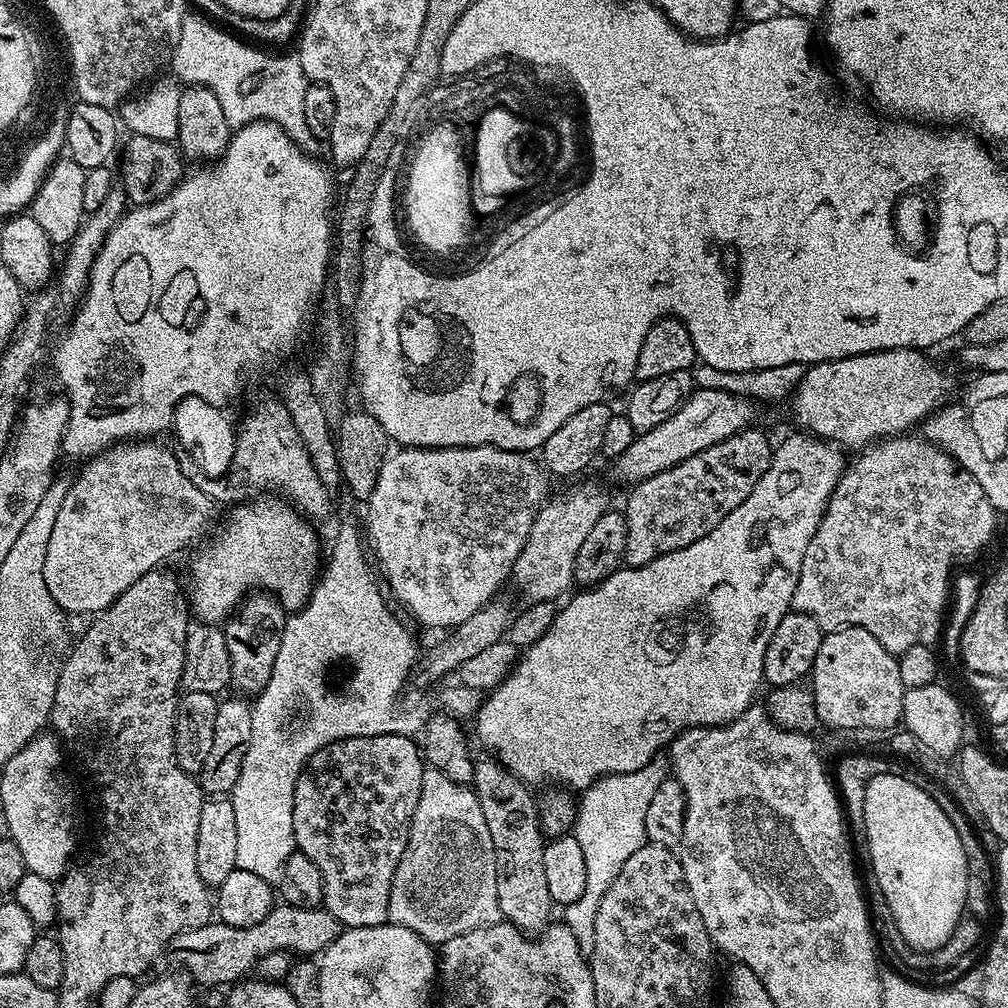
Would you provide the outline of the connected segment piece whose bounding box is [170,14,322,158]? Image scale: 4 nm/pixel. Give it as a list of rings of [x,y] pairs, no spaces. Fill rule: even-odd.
[[[188,14],[184,17],[182,34],[178,34],[178,46],[172,52],[170,69],[172,68],[173,73],[171,72],[171,75],[181,85],[196,85],[210,90],[218,98],[219,105],[226,114],[226,122],[233,129],[243,128],[244,125],[253,124],[256,121],[271,121],[277,124],[301,151],[307,153],[309,157],[319,157],[320,148],[322,152],[321,137],[310,134],[310,126],[306,126],[306,117],[304,117],[306,90],[310,81],[302,70],[299,55],[271,56],[268,53],[271,51],[245,42],[239,35],[213,22],[207,15],[195,15]]]

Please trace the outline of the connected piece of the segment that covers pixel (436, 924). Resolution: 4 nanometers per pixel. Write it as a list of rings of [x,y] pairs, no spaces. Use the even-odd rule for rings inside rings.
[[[428,766],[424,770],[422,798],[418,798],[418,810],[414,810],[410,838],[398,862],[398,870],[394,870],[390,886],[388,919],[391,923],[414,930],[414,934],[423,936],[433,946],[443,946],[458,934],[499,924],[502,920],[498,906],[498,874],[493,839],[490,838],[479,799],[469,785],[455,784],[436,766]]]

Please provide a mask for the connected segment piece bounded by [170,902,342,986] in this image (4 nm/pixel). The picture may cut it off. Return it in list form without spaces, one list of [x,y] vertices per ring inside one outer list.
[[[282,902],[255,926],[234,928],[229,924],[209,922],[201,928],[179,932],[170,945],[170,956],[172,952],[172,960],[176,963],[173,965],[186,970],[197,985],[232,986],[243,981],[257,962],[272,953],[293,952],[298,956],[323,953],[341,931],[342,926],[323,907],[292,907]]]

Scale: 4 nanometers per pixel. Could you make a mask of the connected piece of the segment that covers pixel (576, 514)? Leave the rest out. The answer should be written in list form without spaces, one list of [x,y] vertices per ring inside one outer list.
[[[576,488],[573,492],[566,492],[562,496],[553,495],[551,499],[545,503],[541,508],[540,513],[534,518],[534,526],[530,530],[530,534],[526,538],[526,546],[522,546],[522,554],[518,554],[518,558],[512,567],[512,575],[510,577],[511,583],[516,583],[516,588],[525,596],[525,601],[528,602],[542,602],[543,600],[551,600],[553,602],[559,601],[559,596],[567,590],[568,587],[573,587],[574,584],[574,558],[578,558],[578,549],[582,547],[582,542],[590,534],[590,529],[596,525],[598,518],[602,518],[604,512],[609,511],[610,504],[608,504],[608,496],[604,492],[595,492],[592,488]]]

